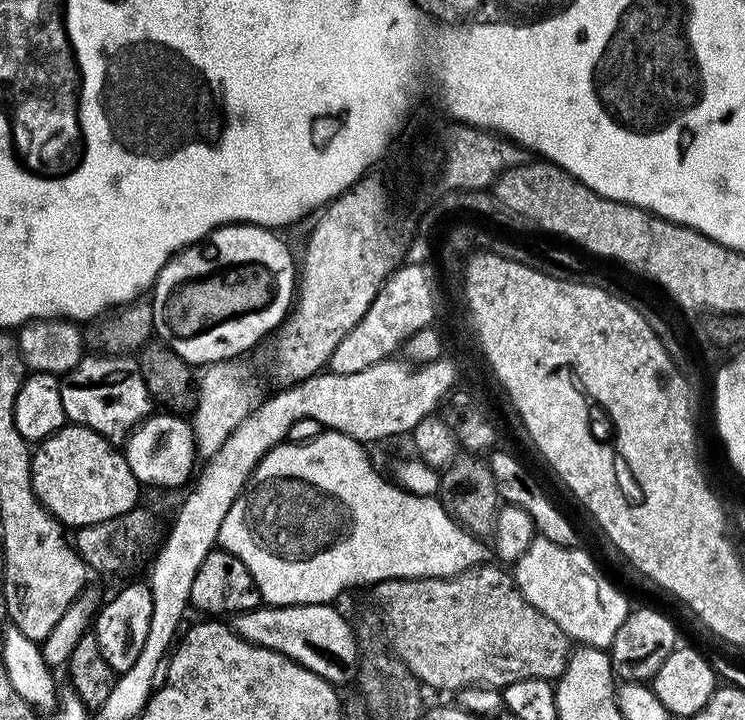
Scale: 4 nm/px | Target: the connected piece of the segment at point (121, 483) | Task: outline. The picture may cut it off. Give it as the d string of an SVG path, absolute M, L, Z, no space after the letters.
M68 422L54 435L35 445L32 489L36 501L46 511L62 525L77 530L118 518L135 509L141 503L142 485L134 478L123 451L113 441L81 424Z

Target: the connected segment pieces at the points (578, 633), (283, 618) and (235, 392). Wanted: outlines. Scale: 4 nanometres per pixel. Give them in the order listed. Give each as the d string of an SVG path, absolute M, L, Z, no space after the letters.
M537 535L530 542L526 554L514 565L514 579L518 590L550 622L563 630L569 641L589 648L611 649L618 626L626 622L630 611L628 600L600 573L600 568L580 549L563 548Z
M331 603L261 606L250 612L235 613L230 627L246 642L283 652L333 686L343 685L357 675L356 633L349 617L339 613Z
M240 362L209 364L199 374L195 385L195 403L190 412L190 425L196 442L197 453L201 457L212 456L230 438L230 434L251 414L262 394L244 377Z

